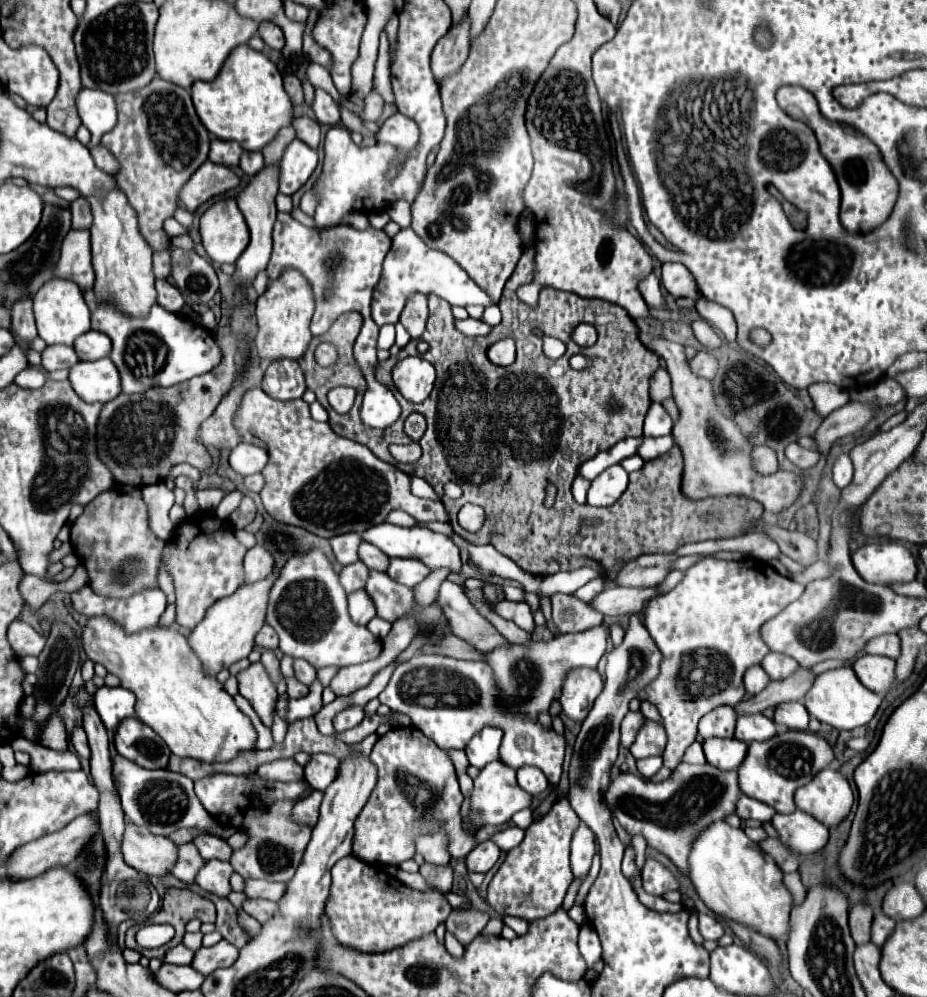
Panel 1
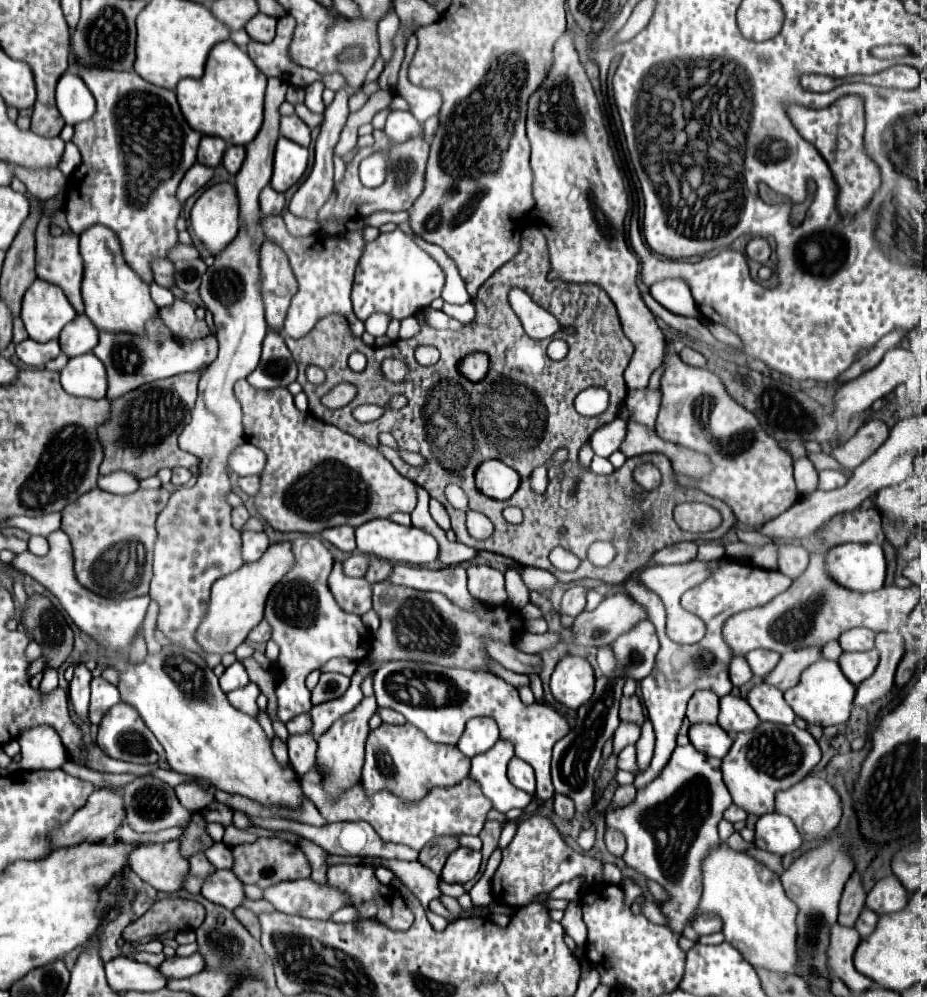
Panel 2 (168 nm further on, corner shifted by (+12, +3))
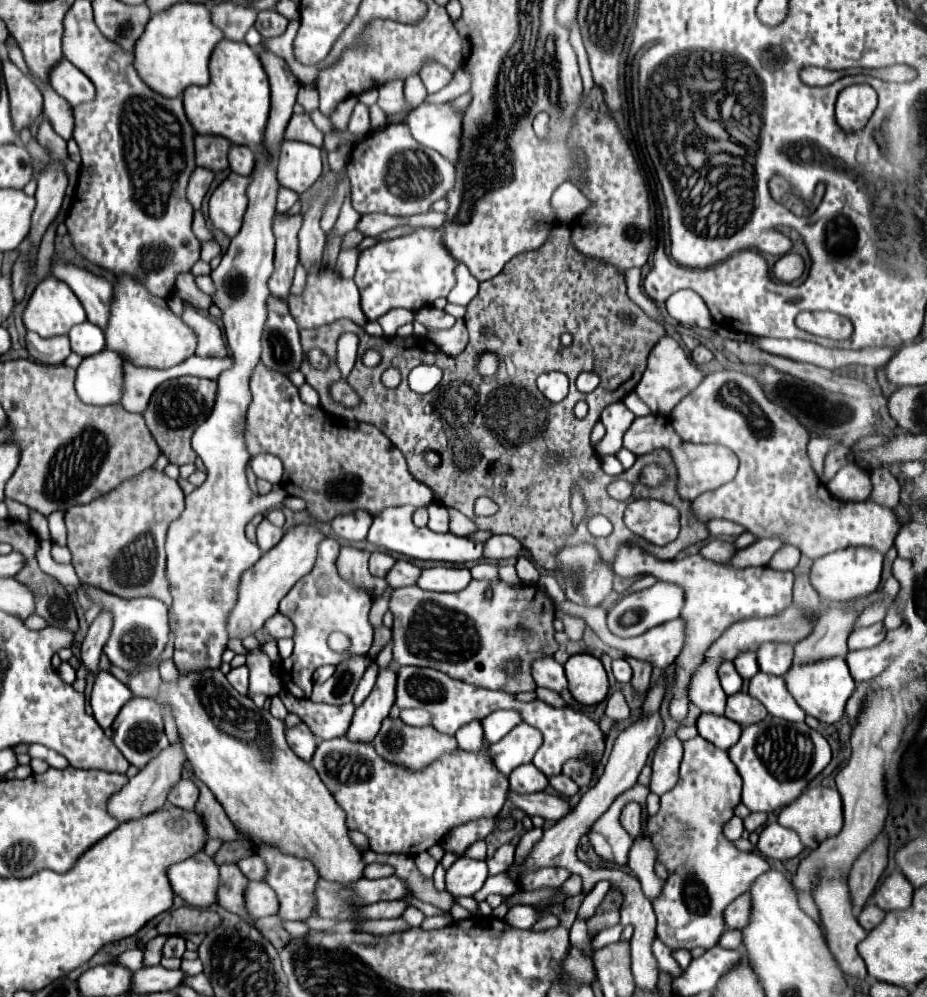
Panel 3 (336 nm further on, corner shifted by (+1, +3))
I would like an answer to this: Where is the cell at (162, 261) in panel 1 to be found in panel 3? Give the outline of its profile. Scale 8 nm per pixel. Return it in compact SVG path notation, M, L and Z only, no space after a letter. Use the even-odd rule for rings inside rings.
M184 272L184 274L178 276L174 294L180 296L184 302L192 304L194 308L208 308L208 306L212 304L212 298L210 298L208 294L204 294L204 292L196 286L194 274L190 274L190 272Z

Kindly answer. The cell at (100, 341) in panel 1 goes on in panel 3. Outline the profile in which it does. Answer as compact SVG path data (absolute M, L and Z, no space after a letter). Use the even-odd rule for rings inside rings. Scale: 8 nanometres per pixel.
M82 322L82 324L74 326L68 336L70 336L72 352L80 354L82 358L92 356L92 354L96 354L96 352L106 348L106 340L104 340L102 328L94 326L90 322Z

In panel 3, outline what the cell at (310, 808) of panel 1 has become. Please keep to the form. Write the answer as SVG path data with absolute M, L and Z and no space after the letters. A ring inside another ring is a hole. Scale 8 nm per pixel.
M334 738L318 744L312 762L338 806L346 812L346 826L364 832L374 852L426 852L452 828L482 818L484 810L496 806L498 816L506 802L508 780L486 754L458 750L452 756L442 756L422 772L410 772L384 762L376 756L372 744Z

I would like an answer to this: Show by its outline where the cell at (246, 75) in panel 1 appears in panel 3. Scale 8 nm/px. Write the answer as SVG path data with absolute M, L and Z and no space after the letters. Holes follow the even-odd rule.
M218 42L210 58L210 84L186 88L184 110L198 134L226 136L234 144L260 150L270 112L270 84L258 52L246 42Z

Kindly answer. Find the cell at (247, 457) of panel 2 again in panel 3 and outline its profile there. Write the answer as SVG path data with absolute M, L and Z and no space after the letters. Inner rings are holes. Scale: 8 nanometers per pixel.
M258 454L250 460L250 466L256 478L264 478L272 484L278 484L282 478L282 462L274 454Z

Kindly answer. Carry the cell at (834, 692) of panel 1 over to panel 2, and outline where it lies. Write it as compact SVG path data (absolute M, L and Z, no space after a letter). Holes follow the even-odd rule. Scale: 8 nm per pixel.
M821 658L803 670L797 686L785 690L783 698L793 708L793 712L799 718L803 718L807 724L819 724L825 728L825 726L843 724L849 720L853 698L855 698L855 686L845 678L837 662Z

